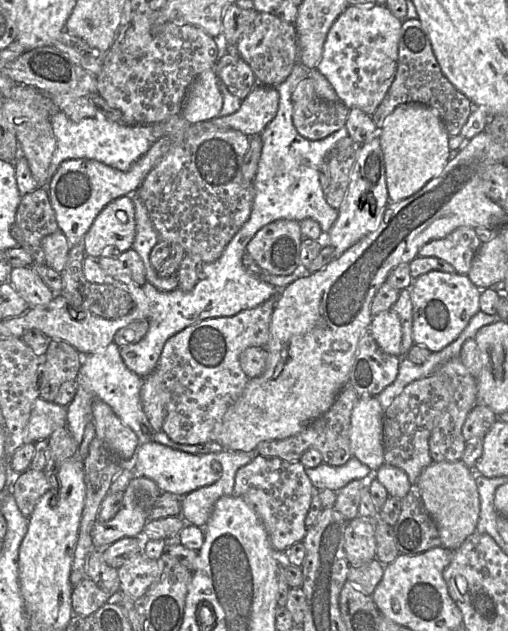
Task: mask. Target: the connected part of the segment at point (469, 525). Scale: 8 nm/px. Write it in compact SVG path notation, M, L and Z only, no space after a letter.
M462 461L432 462L419 476L417 485L425 508L436 524L441 539L441 547L457 550L473 533L480 515L480 499L475 482L475 472Z

